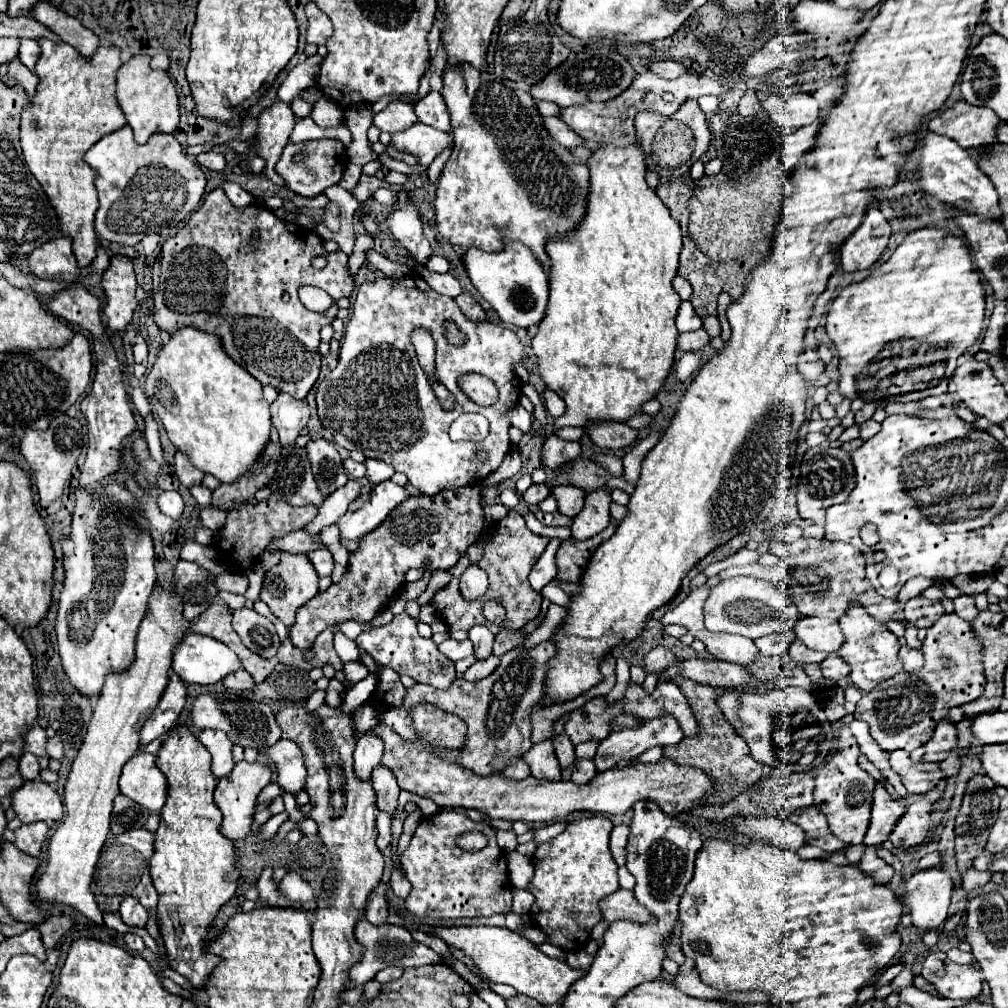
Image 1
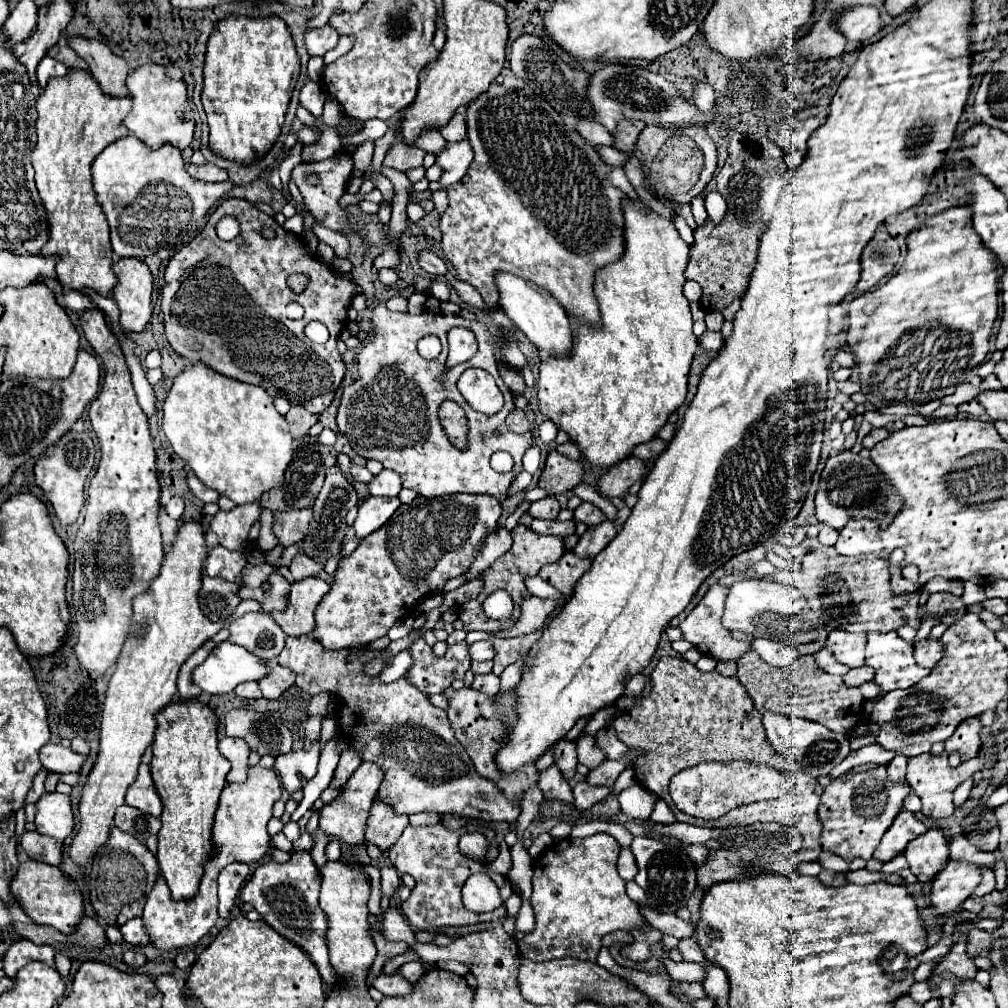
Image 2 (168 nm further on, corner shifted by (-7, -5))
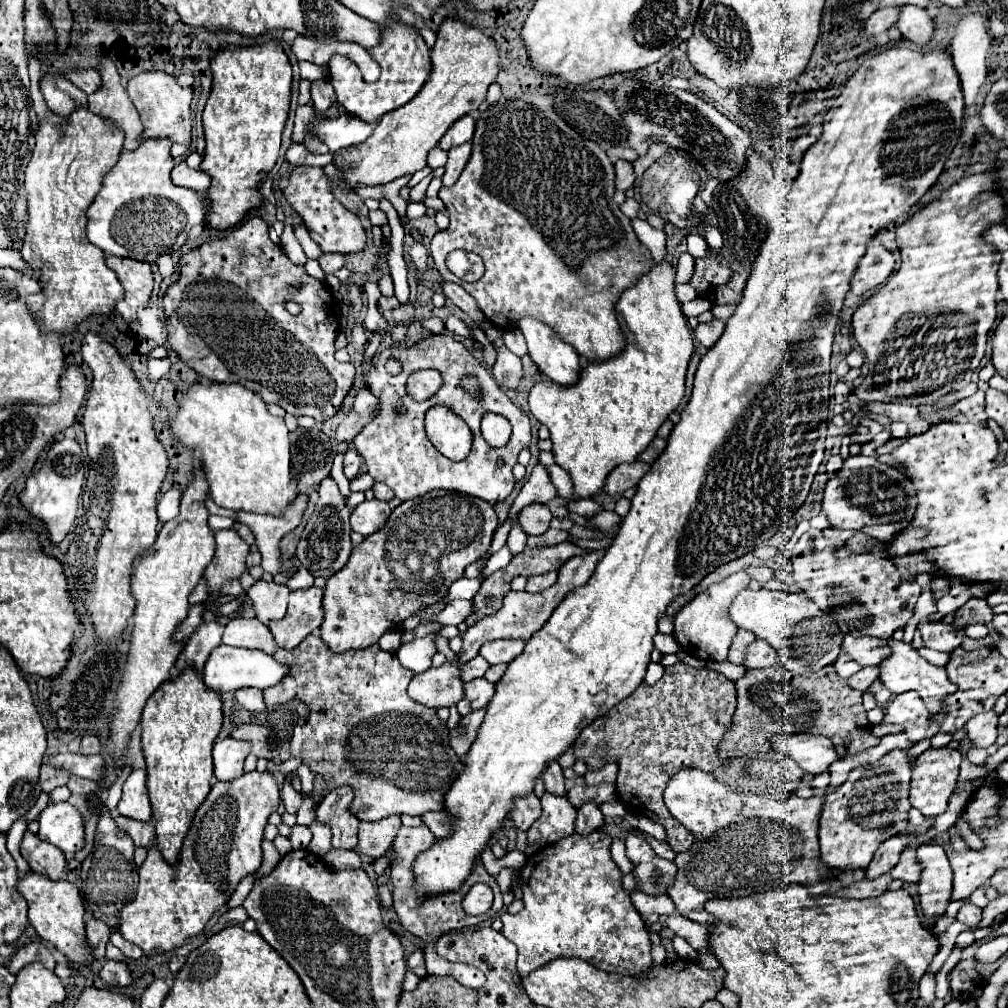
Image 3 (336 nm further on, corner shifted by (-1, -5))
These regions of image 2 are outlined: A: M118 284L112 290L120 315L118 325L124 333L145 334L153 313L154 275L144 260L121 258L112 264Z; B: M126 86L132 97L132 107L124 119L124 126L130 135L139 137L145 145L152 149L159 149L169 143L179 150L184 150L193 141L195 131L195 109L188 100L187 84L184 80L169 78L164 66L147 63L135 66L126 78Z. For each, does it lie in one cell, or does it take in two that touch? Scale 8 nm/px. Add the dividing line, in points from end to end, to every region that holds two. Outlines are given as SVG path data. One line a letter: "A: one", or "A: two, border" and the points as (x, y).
A: one
B: one

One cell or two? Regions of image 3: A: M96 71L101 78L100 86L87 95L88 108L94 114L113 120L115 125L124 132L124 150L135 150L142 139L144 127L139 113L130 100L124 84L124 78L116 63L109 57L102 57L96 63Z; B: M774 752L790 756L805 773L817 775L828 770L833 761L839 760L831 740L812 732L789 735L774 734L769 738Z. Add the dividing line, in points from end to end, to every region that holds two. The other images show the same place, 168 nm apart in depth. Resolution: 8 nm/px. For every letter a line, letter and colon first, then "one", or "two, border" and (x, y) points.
A: one
B: one

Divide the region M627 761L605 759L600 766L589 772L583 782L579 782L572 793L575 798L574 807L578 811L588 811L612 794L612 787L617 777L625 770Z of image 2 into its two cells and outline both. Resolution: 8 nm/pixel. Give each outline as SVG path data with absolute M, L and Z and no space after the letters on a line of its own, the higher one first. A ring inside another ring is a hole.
M605 759L600 766L589 772L585 777L584 782L590 783L591 786L608 786L612 788L615 784L617 777L625 770L627 761L622 760L609 760Z
M579 782L572 788L575 798L574 807L580 812L588 811L593 806L605 801L609 794L612 794L611 790L608 786L591 786L590 783Z

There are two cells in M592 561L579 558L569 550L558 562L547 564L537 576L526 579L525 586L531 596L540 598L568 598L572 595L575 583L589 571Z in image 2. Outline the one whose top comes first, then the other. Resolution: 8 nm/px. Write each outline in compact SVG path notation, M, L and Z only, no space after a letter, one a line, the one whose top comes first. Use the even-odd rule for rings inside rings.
M569 550L558 562L543 566L538 575L548 585L556 588L563 598L568 598L573 593L575 583L589 571L591 564L590 559L579 558L579 555Z
M539 575L526 579L525 586L527 587L527 590L529 590L531 596L544 599L563 598L562 594L559 593L556 588L553 588L553 586L550 586L547 582L544 582L544 580L541 579Z

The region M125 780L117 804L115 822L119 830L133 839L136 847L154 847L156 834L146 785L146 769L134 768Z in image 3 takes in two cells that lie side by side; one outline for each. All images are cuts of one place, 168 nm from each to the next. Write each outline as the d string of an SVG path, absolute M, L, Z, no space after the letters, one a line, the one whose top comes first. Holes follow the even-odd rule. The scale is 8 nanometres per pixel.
M134 768L125 780L116 814L140 821L152 821L152 809L146 785L146 769Z
M115 814L115 822L119 830L128 834L133 839L136 847L154 847L156 845L156 834L153 821L140 821L133 818Z

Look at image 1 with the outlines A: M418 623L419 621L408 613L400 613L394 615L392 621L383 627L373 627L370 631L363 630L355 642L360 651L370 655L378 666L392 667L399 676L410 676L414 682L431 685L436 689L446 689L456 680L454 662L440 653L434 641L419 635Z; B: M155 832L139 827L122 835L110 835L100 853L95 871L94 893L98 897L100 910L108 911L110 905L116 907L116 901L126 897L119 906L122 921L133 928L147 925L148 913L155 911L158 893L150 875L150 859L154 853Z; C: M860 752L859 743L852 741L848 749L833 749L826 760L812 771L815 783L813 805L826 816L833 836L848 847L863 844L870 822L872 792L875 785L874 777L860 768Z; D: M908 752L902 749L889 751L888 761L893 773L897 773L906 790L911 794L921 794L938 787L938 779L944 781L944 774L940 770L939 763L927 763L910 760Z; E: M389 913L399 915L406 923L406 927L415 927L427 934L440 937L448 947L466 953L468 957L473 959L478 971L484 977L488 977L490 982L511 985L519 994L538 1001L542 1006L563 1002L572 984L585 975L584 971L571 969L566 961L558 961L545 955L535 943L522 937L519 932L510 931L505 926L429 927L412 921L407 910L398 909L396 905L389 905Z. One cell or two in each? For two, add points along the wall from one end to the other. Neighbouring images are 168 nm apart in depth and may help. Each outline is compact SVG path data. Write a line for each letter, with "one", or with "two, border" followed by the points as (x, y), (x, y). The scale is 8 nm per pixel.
A: one
B: two, border (126, 898), (134, 896), (149, 911)
C: one
D: one
E: one

